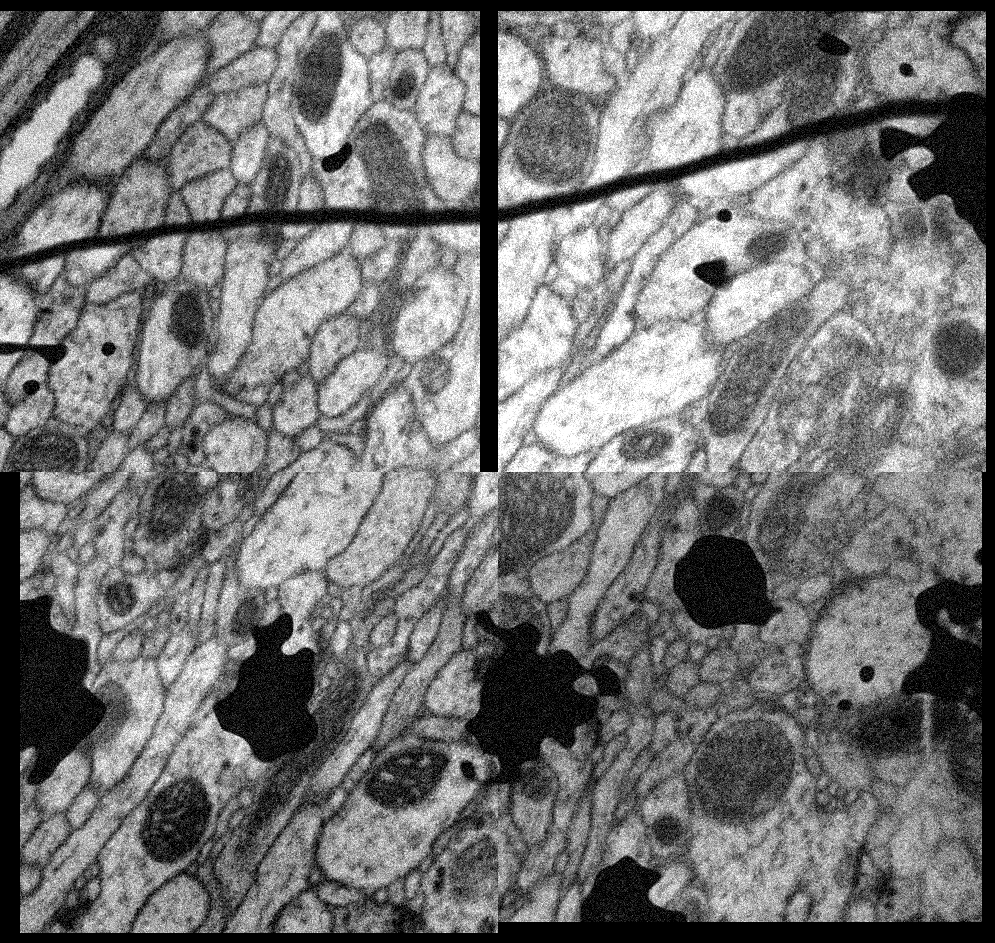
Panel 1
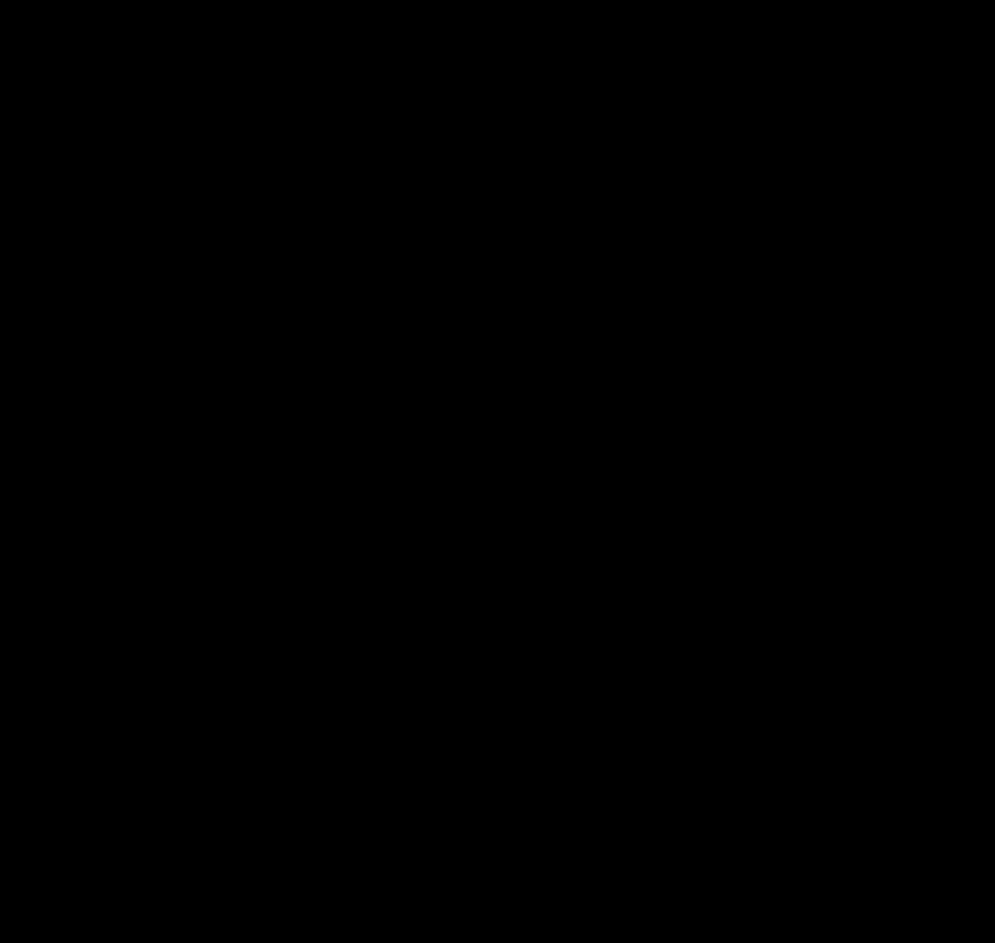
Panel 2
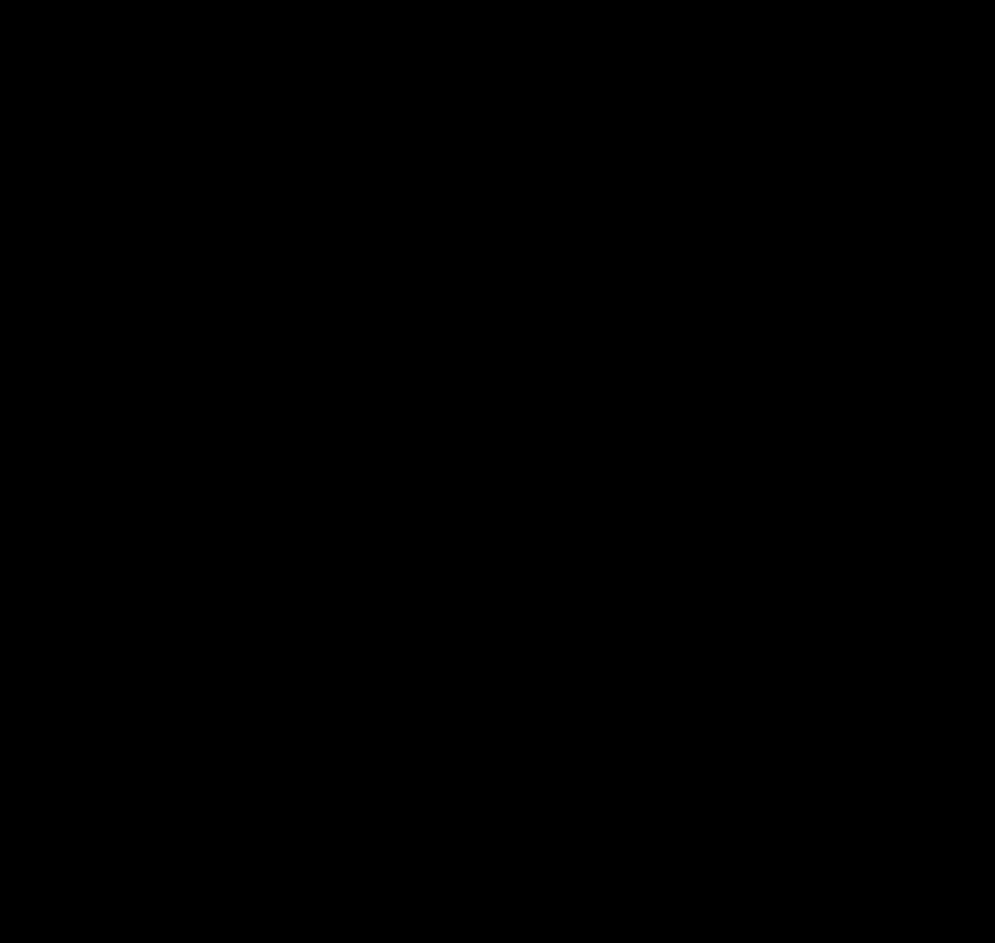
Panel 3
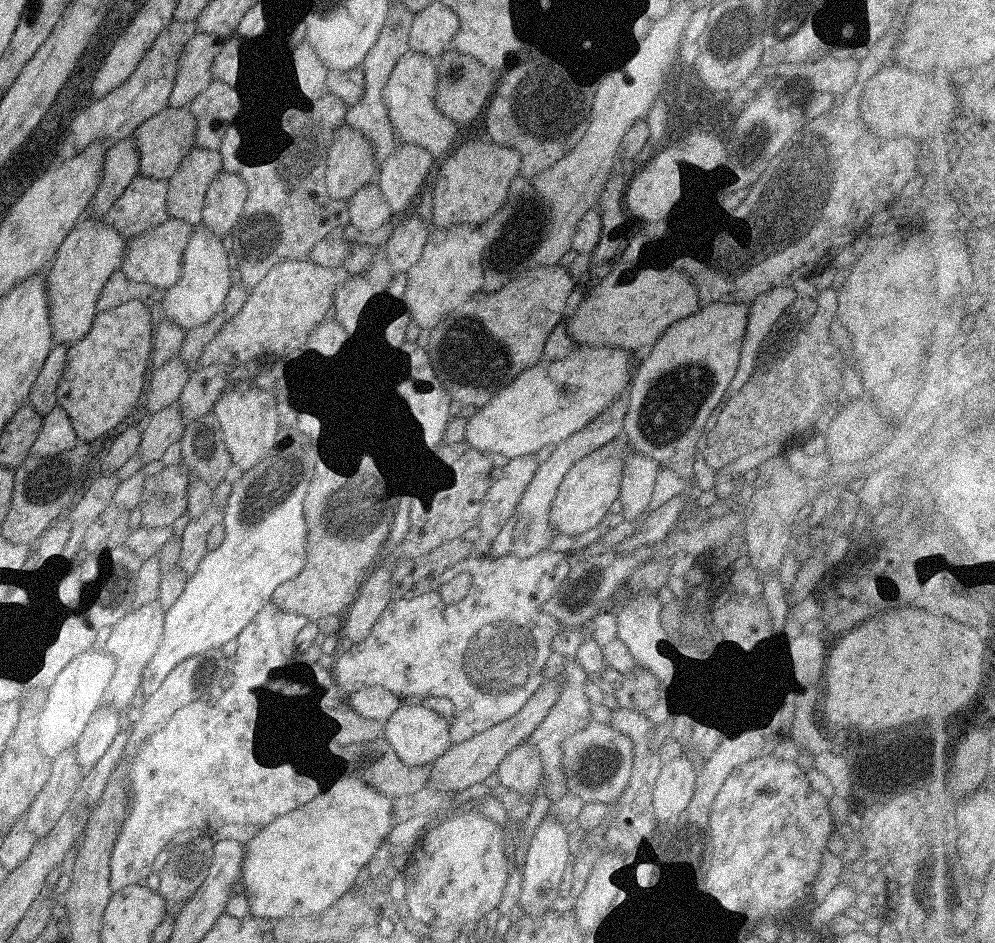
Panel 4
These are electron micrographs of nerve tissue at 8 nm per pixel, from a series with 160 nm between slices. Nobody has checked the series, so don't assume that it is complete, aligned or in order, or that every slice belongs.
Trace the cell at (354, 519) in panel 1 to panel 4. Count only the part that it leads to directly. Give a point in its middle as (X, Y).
(266, 543)

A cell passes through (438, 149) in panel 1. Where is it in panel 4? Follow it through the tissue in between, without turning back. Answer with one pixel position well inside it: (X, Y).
(410, 95)

